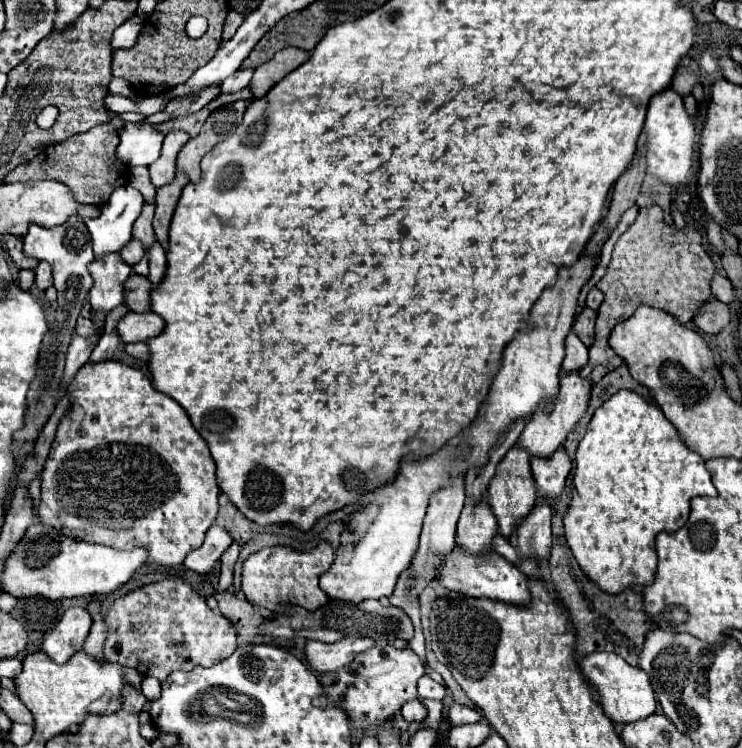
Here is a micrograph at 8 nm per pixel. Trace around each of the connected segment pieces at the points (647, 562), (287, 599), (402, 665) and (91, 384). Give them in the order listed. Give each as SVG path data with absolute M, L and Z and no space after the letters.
M622 389L618 393L614 393L614 397L610 397L606 403L602 403L596 411L594 411L594 417L588 425L588 431L586 435L582 437L582 441L578 443L578 449L576 449L576 473L574 473L574 489L576 493L572 493L572 503L570 503L570 511L566 513L564 517L564 529L566 529L566 541L568 541L568 547L572 549L576 561L580 563L582 569L586 569L586 575L598 585L602 587L606 593L620 593L632 585L650 585L656 577L656 551L654 551L654 539L660 531L668 531L668 533L674 533L678 531L686 521L688 521L688 513L690 513L690 499L692 497L700 497L700 495L706 495L706 497L716 497L716 487L712 485L710 481L710 473L706 471L704 467L704 459L690 451L682 439L678 437L678 431L674 429L674 425L664 417L662 409L652 403L652 401L646 401L642 395L638 393L630 393L628 389Z
M328 541L318 543L318 547L314 547L310 551L298 551L288 545L264 547L264 549L252 553L244 561L242 591L250 603L266 607L270 611L274 611L274 609L278 611L282 605L300 605L308 611L316 611L330 599L320 589L318 577L330 567L332 561L334 561L334 549Z
M384 645L372 647L360 653L348 667L320 677L326 697L348 713L356 729L368 729L374 723L392 717L406 701L418 699L416 683L426 673L422 659L410 649L384 649Z
M86 363L68 389L72 391L72 405L58 425L42 471L40 521L62 529L68 537L116 549L146 545L150 553L148 563L180 565L190 551L202 545L204 533L216 521L218 513L220 487L206 441L174 399L154 389L142 371L124 363Z

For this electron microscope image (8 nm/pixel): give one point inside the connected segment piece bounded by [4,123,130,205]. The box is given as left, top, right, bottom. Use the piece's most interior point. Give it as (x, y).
(85, 162)

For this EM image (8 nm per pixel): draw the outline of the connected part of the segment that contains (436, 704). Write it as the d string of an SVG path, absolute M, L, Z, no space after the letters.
M422 699L424 707L428 709L428 717L426 717L426 725L432 727L432 729L438 729L440 727L440 719L442 719L442 703L440 701L428 701L428 699Z

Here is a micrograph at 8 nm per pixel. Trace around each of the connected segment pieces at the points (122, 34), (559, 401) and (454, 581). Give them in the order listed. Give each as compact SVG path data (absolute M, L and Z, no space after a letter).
M134 15L132 19L128 19L124 25L120 25L114 31L114 35L112 35L112 47L114 49L120 49L120 47L124 49L124 47L134 45L140 29L142 29L142 19L138 15Z
M566 373L560 377L560 393L556 397L554 403L554 411L546 413L544 409L538 409L534 413L534 417L526 423L516 447L524 449L530 453L530 457L550 457L568 437L568 433L576 427L576 423L582 419L582 415L586 413L588 407L588 399L590 399L590 387L592 383L578 377L578 373Z
M454 549L450 557L446 557L442 563L438 563L438 581L466 597L486 597L492 601L502 601L508 605L526 607L530 605L530 577L524 575L518 567L514 567L510 561L506 561L498 553L488 553L482 557L470 557L468 553L462 553L460 549Z

